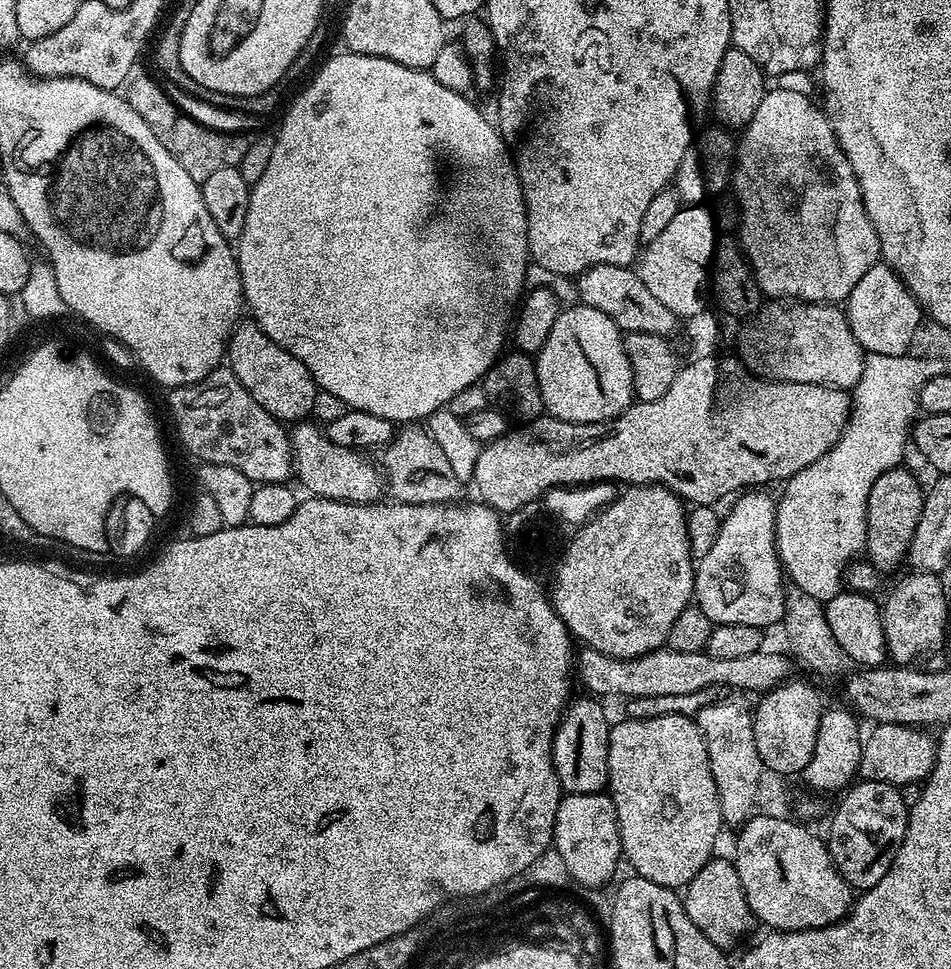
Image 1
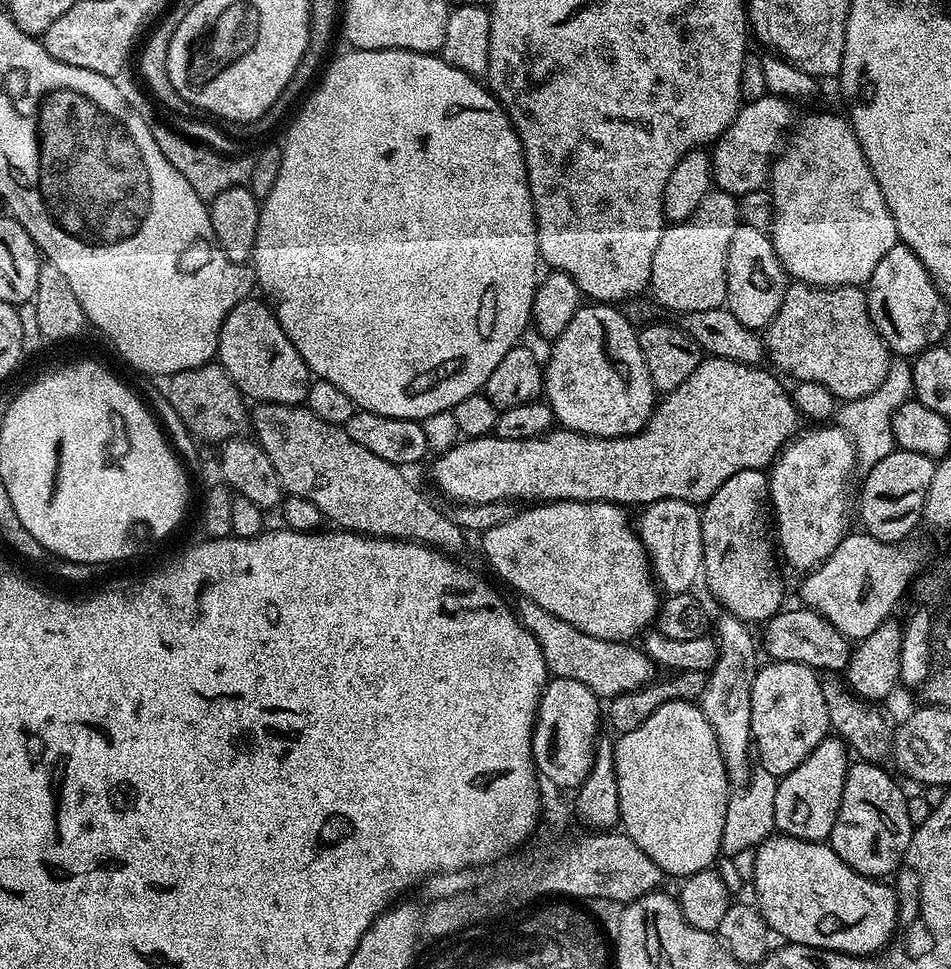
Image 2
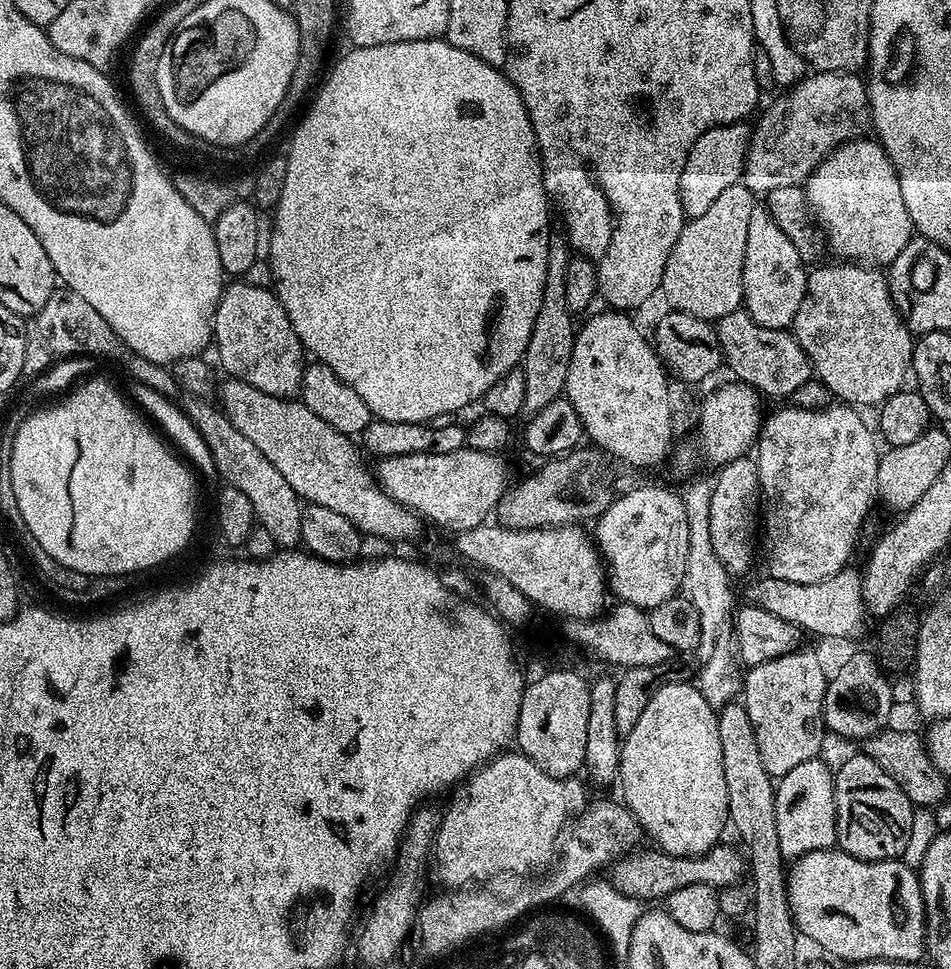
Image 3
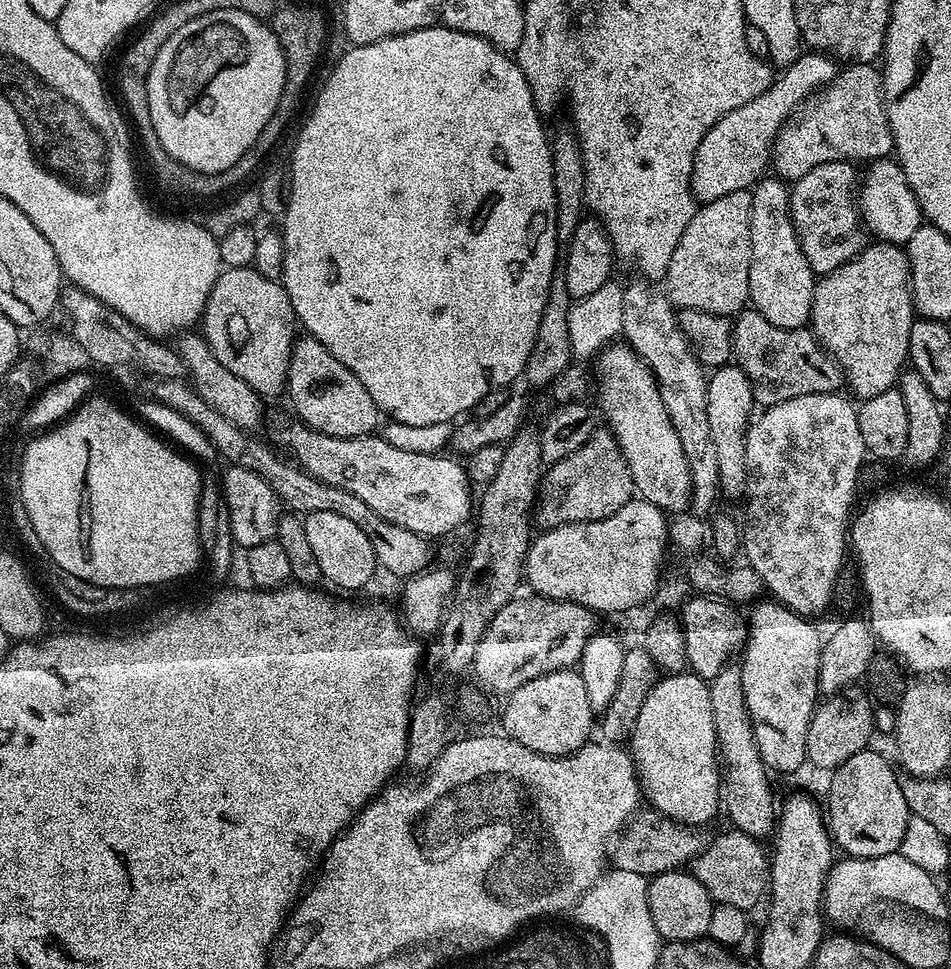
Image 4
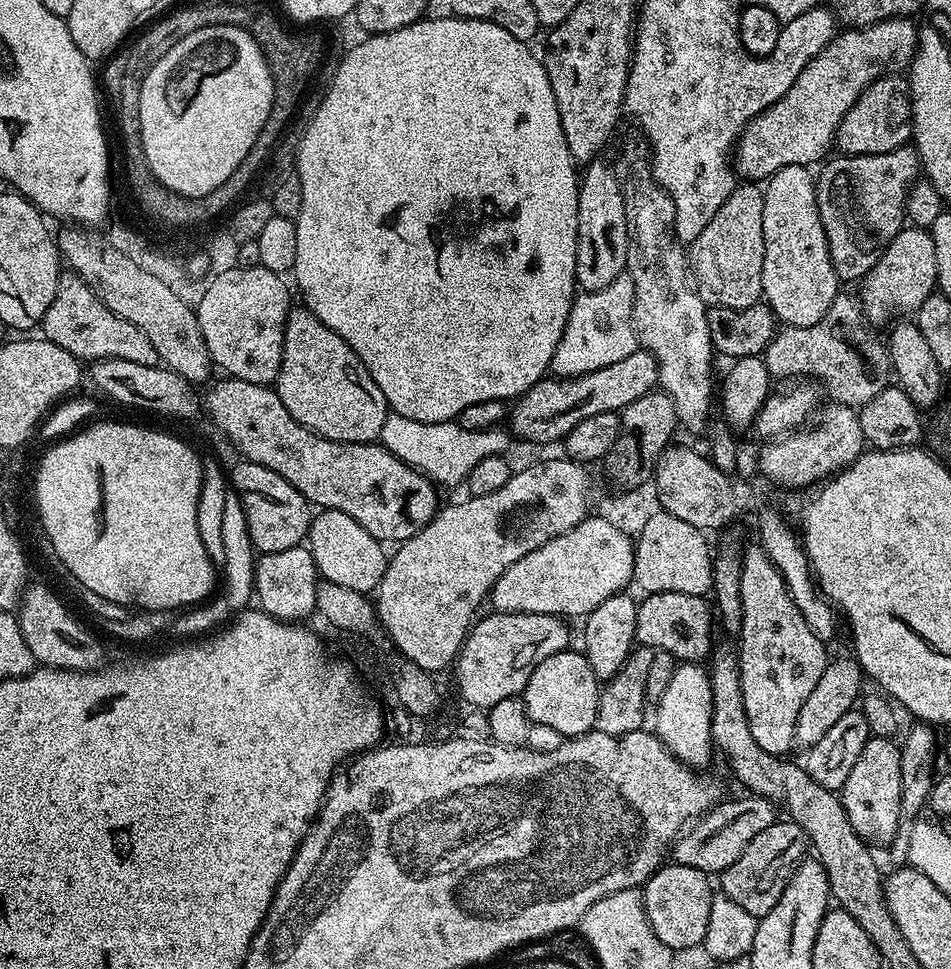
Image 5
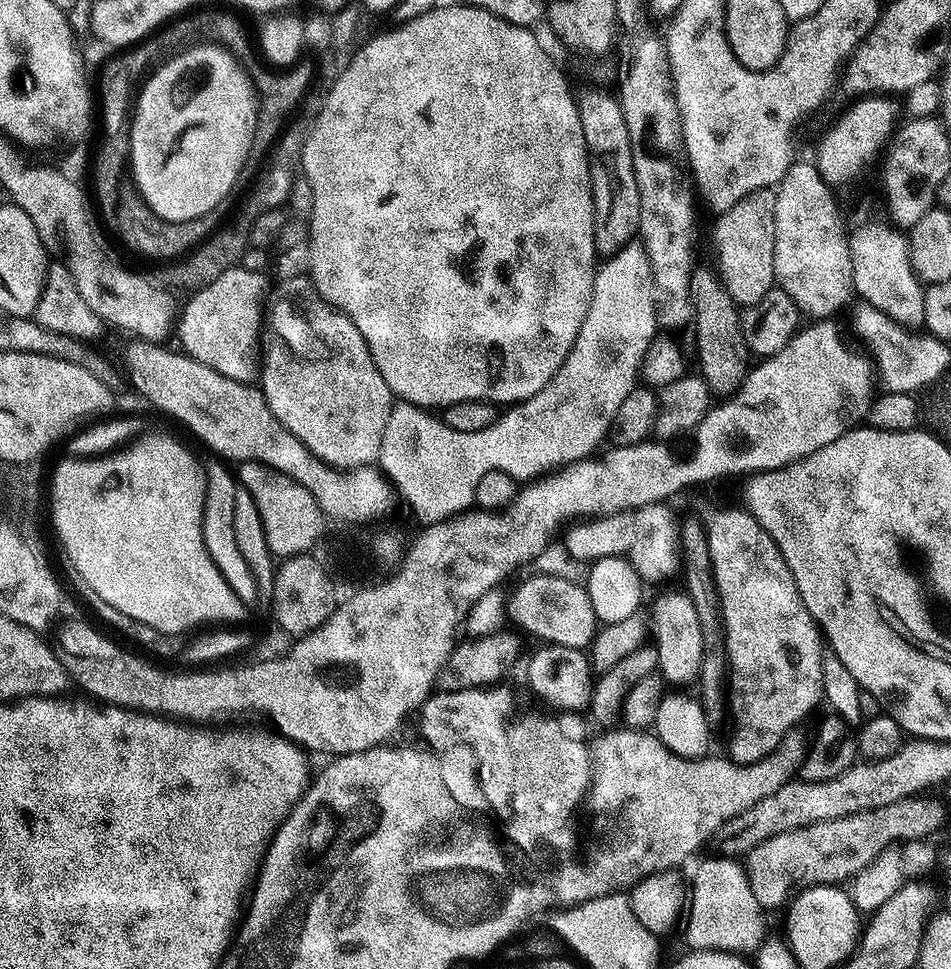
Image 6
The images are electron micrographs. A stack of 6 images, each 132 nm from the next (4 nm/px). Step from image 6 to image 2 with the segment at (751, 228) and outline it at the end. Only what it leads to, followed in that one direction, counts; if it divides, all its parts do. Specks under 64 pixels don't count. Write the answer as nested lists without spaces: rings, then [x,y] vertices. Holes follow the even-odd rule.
[[[713,190],[698,202],[698,210],[681,224],[669,223],[665,227],[662,238],[658,242],[658,250],[654,250],[654,266],[650,292],[664,308],[675,314],[693,312],[694,310],[714,310],[726,301],[726,258],[730,254],[730,242],[734,238],[734,230],[741,223],[740,206],[737,197],[728,192]]]

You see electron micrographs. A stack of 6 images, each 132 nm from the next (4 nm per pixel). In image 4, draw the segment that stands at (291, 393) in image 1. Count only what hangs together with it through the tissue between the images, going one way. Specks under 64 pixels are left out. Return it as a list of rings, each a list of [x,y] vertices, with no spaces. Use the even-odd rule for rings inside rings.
[[[252,266],[224,268],[210,290],[203,324],[202,335],[208,342],[208,349],[226,370],[238,374],[238,378],[262,398],[285,391],[292,345],[298,336],[298,321],[280,280],[271,280]]]

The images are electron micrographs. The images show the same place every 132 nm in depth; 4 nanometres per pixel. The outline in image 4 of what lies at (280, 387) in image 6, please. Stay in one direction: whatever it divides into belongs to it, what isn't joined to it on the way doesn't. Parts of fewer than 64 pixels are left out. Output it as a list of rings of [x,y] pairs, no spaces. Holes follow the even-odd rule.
[[[307,334],[301,335],[292,345],[286,396],[292,399],[292,408],[303,423],[327,436],[371,436],[377,431],[376,419],[382,416],[374,398],[370,398],[370,390],[366,390],[366,386],[362,386],[352,371],[322,346],[322,342]]]

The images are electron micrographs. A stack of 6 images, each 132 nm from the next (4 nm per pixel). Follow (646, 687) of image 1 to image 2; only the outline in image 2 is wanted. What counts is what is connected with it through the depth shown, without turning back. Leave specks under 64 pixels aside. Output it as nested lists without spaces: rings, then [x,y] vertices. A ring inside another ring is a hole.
[[[527,598],[517,599],[514,611],[520,618],[520,625],[534,638],[542,652],[549,673],[555,678],[574,678],[574,682],[582,682],[597,698],[611,698],[645,688],[658,676],[658,665],[647,656],[643,647],[618,640],[594,638],[574,626],[570,622],[562,622],[550,610],[542,610],[538,602]]]

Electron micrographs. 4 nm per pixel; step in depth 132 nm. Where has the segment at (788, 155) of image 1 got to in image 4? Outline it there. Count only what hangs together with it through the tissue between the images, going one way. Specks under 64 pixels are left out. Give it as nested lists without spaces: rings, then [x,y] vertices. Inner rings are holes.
[[[895,159],[873,160],[867,165],[868,173],[863,173],[862,183],[858,188],[858,207],[862,213],[862,223],[877,241],[890,244],[907,245],[908,239],[922,223],[918,198],[910,190]]]

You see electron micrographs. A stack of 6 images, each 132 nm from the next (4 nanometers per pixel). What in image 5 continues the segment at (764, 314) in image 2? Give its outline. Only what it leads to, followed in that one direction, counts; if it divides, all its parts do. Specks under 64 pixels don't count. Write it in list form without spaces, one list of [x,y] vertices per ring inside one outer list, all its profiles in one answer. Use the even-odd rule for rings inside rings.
[[[802,164],[782,166],[769,176],[763,185],[762,258],[763,303],[775,314],[781,325],[789,328],[814,326],[822,314],[830,310],[836,293],[841,291],[842,281],[836,275],[826,230],[818,214],[816,181],[811,167]]]

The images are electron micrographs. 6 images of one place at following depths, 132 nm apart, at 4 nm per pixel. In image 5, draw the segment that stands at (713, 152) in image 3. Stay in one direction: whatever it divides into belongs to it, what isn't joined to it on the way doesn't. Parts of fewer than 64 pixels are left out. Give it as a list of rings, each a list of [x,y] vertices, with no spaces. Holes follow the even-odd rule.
[[[908,18],[883,20],[865,28],[849,27],[837,34],[794,78],[794,86],[744,127],[734,145],[737,177],[764,182],[782,166],[812,166],[815,160],[823,161],[829,155],[828,147],[833,147],[842,118],[846,118],[860,95],[880,77],[911,65],[918,39],[917,25],[912,22]]]

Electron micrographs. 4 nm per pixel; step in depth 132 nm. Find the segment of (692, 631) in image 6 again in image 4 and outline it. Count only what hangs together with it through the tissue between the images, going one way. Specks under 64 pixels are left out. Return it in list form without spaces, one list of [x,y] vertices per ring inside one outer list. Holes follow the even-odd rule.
[[[668,674],[657,679],[646,694],[642,710],[638,710],[636,724],[631,730],[630,751],[636,762],[638,783],[646,800],[653,804],[661,817],[677,824],[705,826],[722,808],[722,772],[718,767],[718,749],[714,734],[714,710],[710,710],[710,694],[706,681],[695,674]]]

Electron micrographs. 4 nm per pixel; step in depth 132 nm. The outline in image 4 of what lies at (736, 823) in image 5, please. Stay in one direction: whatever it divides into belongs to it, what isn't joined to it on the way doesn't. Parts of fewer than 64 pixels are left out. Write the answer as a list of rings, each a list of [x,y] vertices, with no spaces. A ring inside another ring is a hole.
[[[652,814],[648,821],[633,819],[631,823],[623,829],[622,842],[610,854],[614,858],[614,868],[630,870],[642,878],[651,878],[663,872],[674,872],[683,869],[685,865],[696,859],[706,847],[706,839],[699,827],[687,824],[677,824],[676,821],[661,818],[659,815]]]

